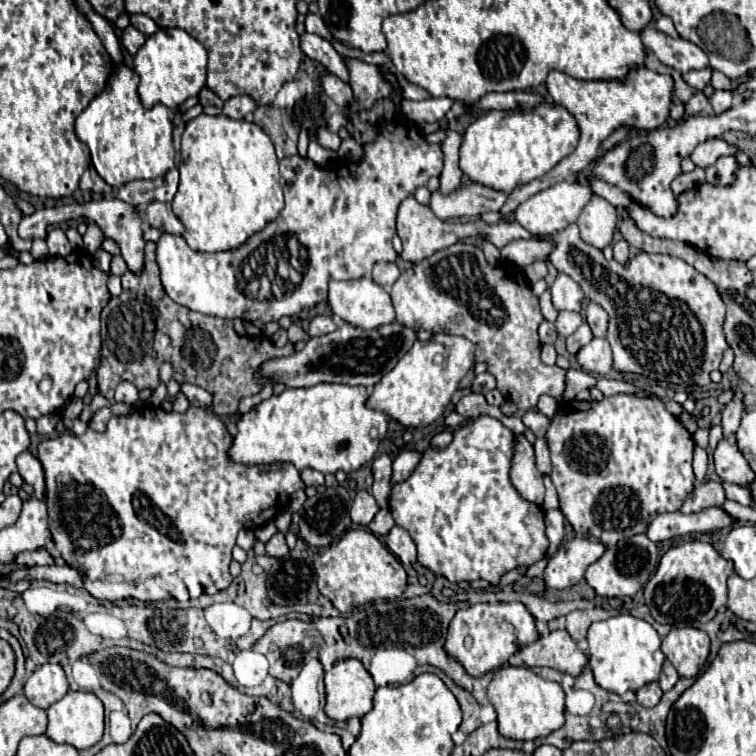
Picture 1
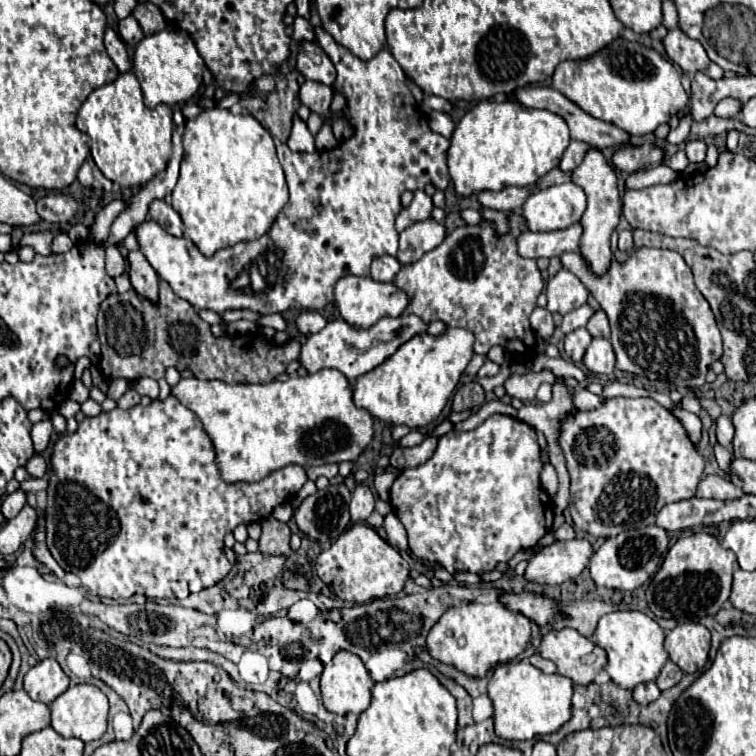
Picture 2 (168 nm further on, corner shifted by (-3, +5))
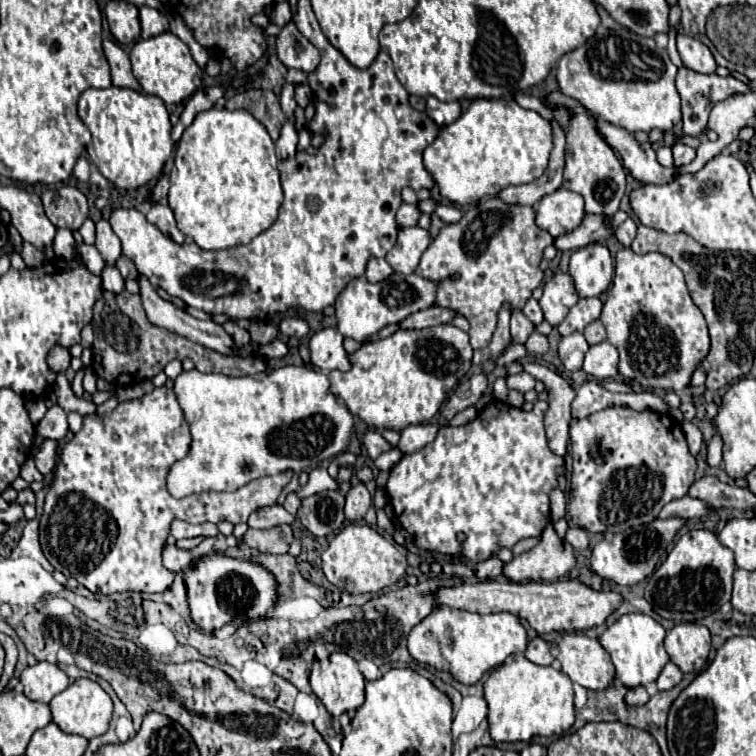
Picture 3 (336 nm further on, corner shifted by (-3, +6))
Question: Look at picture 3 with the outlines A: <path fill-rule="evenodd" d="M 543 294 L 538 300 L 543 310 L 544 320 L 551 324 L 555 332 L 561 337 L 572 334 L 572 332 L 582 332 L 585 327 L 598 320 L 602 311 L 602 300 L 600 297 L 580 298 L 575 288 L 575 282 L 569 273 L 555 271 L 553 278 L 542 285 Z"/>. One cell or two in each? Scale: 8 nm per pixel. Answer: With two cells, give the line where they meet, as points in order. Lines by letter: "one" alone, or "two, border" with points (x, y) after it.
A: two, border (580, 298), (568, 310), (555, 330)

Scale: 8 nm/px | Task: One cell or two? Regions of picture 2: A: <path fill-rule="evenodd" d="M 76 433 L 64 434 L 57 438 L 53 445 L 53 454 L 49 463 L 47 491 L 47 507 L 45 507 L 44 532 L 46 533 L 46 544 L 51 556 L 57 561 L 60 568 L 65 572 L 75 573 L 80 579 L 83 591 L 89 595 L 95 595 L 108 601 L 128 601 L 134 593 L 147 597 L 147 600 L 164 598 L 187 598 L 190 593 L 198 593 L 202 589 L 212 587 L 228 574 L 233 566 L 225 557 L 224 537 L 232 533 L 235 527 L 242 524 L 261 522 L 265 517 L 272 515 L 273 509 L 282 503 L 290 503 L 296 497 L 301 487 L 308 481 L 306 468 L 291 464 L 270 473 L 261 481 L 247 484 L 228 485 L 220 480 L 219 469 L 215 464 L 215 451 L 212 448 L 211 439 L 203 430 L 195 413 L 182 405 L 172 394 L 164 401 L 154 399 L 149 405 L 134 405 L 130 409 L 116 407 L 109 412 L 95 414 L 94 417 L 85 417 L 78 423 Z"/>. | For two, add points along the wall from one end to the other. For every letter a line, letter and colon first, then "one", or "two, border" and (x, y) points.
A: one

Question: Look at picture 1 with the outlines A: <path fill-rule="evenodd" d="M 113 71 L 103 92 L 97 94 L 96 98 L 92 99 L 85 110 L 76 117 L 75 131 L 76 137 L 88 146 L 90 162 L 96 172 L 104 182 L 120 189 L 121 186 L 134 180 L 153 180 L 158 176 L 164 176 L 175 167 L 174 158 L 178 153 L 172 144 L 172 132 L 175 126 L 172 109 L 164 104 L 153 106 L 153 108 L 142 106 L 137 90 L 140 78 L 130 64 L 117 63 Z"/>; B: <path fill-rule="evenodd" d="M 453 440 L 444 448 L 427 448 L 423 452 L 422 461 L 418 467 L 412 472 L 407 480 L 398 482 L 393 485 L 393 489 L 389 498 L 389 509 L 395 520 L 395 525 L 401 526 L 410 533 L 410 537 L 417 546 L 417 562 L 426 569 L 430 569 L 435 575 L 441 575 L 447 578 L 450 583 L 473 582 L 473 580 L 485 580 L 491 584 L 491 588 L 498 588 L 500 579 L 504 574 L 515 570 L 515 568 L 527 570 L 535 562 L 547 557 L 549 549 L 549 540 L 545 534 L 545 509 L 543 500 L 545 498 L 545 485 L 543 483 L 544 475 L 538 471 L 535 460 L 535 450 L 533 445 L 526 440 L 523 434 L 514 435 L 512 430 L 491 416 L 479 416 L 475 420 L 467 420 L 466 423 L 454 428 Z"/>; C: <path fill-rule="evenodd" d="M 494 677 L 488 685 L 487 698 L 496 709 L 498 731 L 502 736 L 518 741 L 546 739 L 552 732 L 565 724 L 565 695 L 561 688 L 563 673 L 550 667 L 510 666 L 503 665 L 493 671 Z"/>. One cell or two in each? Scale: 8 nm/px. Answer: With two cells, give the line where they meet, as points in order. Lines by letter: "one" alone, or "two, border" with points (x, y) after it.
A: one
B: two, border (515, 436), (512, 441), (509, 479), (515, 490), (522, 497), (540, 507)
C: two, border (530, 669), (545, 679), (560, 683)

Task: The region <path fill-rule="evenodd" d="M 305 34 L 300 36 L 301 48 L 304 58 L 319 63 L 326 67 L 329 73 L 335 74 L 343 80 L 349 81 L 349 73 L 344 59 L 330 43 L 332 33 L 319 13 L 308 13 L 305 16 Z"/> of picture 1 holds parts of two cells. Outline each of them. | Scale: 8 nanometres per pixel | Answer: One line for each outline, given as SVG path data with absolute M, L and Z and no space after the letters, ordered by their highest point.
M308 13L305 16L305 32L318 34L318 36L327 40L328 43L332 40L332 33L328 30L326 23L323 22L323 18L319 13L311 14Z
M308 32L300 36L300 43L304 58L316 63L319 63L318 60L320 60L320 65L325 66L329 73L335 74L343 82L349 81L346 63L331 43L328 43L318 34Z

